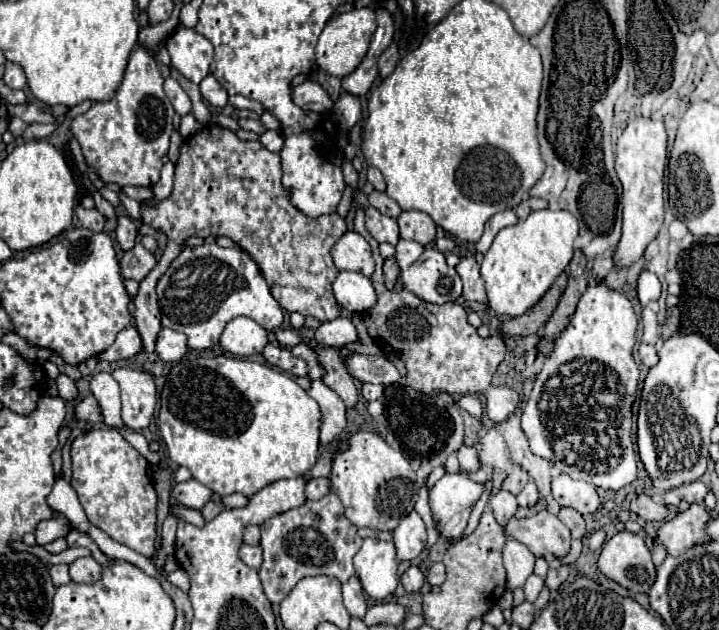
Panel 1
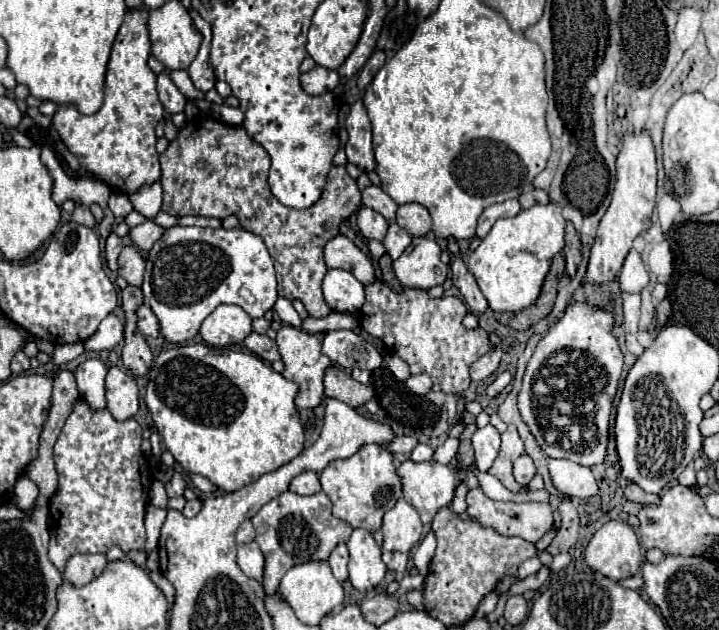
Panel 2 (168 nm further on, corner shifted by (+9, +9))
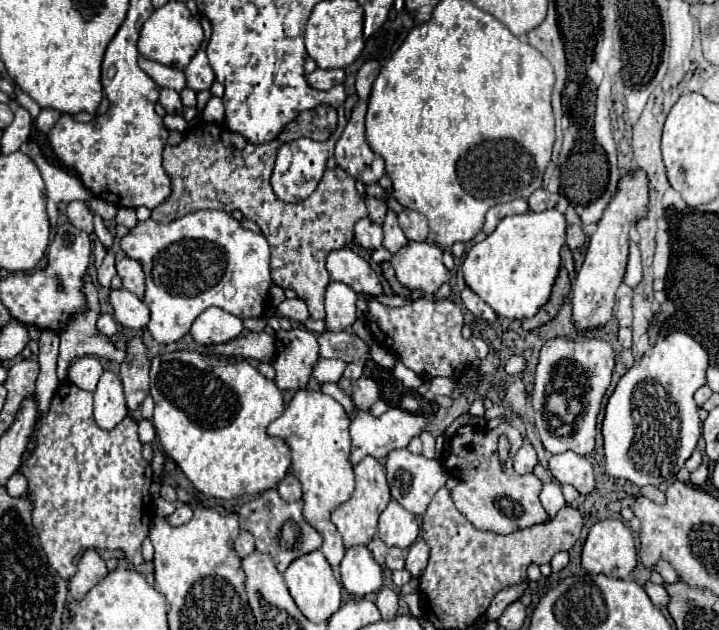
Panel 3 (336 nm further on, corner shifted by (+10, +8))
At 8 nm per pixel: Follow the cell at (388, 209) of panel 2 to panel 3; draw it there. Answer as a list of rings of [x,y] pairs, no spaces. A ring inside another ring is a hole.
[[[368,197],[368,199],[366,199],[366,205],[368,205],[368,211],[370,211],[368,217],[370,217],[374,223],[382,225],[382,223],[384,223],[384,217],[386,217],[386,209],[388,209],[388,205],[386,205],[384,201],[374,199],[374,197]]]

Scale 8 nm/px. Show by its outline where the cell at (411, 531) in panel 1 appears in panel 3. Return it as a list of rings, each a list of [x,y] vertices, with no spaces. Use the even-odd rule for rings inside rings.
[[[390,501],[388,507],[380,513],[378,535],[388,547],[408,549],[418,537],[420,525],[416,515],[406,511],[398,501]]]

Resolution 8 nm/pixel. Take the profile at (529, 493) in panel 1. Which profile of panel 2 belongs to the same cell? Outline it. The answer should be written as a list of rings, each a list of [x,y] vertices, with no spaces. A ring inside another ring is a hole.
[[[527,454],[519,456],[515,466],[513,466],[513,474],[515,474],[515,480],[519,486],[527,486],[531,482],[531,478],[537,474],[533,460]]]

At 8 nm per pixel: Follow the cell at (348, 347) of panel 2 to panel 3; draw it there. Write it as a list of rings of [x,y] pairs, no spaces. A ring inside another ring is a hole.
[[[346,331],[318,335],[320,355],[326,359],[342,359],[346,363],[362,363],[368,357],[368,345]]]

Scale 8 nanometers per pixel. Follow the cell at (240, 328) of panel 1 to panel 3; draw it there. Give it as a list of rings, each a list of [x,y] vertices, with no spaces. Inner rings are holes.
[[[210,307],[202,311],[190,327],[190,335],[200,345],[218,345],[236,339],[242,333],[242,319],[218,309]]]

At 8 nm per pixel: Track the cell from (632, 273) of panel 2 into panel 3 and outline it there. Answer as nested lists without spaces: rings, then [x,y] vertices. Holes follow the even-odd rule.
[[[630,241],[630,257],[628,257],[628,267],[624,275],[624,283],[630,287],[636,287],[642,281],[642,265],[640,265],[640,251],[634,241]]]

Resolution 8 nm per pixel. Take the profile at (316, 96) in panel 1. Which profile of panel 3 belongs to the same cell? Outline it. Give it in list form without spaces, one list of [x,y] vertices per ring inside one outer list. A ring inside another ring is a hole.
[[[316,69],[314,73],[306,75],[308,85],[314,89],[320,89],[320,91],[332,89],[334,85],[344,83],[344,79],[346,79],[344,69]]]

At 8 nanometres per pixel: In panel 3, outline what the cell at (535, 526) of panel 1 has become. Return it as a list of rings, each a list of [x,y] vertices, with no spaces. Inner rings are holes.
[[[502,423],[490,431],[474,427],[474,425],[462,425],[454,433],[454,437],[450,437],[448,449],[442,457],[442,465],[448,469],[450,475],[452,475],[452,469],[456,469],[454,471],[456,487],[450,491],[452,501],[458,507],[458,511],[476,529],[506,535],[506,533],[514,533],[518,529],[524,529],[536,523],[544,523],[548,519],[548,513],[538,499],[542,481],[534,473],[518,475],[513,469],[512,458],[520,449],[520,445],[522,445],[520,431],[508,423]],[[500,435],[506,435],[512,443],[505,467],[500,465],[498,451],[496,451]]]

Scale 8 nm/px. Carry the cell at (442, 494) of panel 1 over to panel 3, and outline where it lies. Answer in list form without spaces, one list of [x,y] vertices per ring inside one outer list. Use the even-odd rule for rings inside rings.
[[[394,449],[386,457],[386,479],[390,485],[390,495],[396,499],[404,509],[414,515],[422,515],[430,505],[432,497],[440,487],[446,485],[448,473],[436,459],[426,459],[424,455],[414,455],[408,449]]]

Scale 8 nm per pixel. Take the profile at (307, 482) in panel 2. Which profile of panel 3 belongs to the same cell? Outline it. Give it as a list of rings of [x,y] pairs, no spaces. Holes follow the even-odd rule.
[[[288,473],[288,475],[282,479],[282,483],[278,485],[278,493],[280,493],[280,497],[282,497],[284,501],[292,503],[292,501],[298,501],[298,499],[302,497],[302,487],[298,485],[298,479],[296,479],[292,473]]]

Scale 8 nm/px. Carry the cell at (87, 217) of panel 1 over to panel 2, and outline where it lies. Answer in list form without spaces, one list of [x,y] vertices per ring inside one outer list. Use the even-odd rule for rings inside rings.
[[[77,204],[77,206],[75,206],[75,210],[73,210],[73,220],[75,220],[77,224],[89,226],[89,228],[95,226],[95,218],[93,218],[89,206],[85,206],[85,204]]]

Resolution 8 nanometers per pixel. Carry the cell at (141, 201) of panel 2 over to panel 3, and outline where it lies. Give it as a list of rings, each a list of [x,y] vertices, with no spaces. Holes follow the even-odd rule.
[[[208,209],[194,211],[172,223],[139,221],[120,239],[120,247],[144,269],[144,303],[150,309],[146,329],[158,343],[178,341],[208,307],[220,307],[240,319],[264,313],[272,285],[268,241],[264,235],[244,229],[230,213]]]

